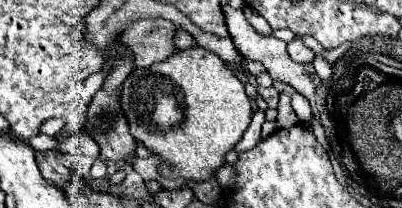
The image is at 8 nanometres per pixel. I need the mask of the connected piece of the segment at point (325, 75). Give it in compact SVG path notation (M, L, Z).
M316 57L316 59L312 61L312 65L314 65L314 69L316 69L316 73L318 73L318 77L320 77L322 81L330 79L330 75L332 75L332 65L330 65L330 63L326 63L322 57Z

